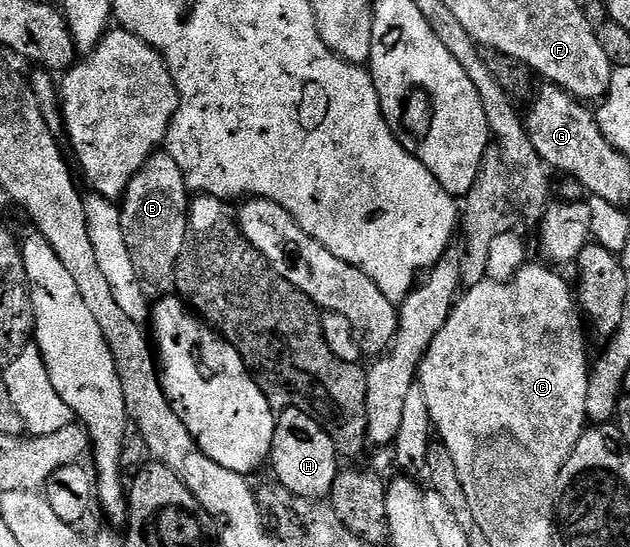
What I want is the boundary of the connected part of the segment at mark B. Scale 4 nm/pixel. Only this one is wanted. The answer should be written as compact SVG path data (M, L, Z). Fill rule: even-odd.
M159 150L145 163L143 170L139 170L120 205L131 262L135 262L135 270L141 275L142 281L150 289L158 288L158 293L174 291L177 263L185 253L189 239L190 203L191 193L185 185L183 170L179 170L175 158L171 158L168 151Z

